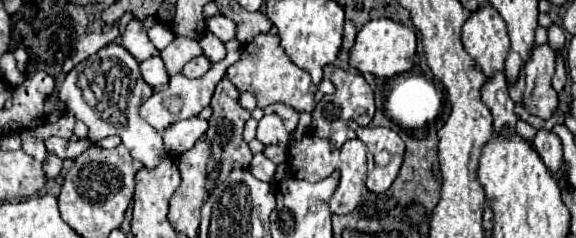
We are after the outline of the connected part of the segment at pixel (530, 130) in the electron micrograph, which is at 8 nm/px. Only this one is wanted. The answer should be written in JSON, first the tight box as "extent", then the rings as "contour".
{"extent":[516,119,537,145],"contour":[[[518,119],[516,124],[516,132],[523,138],[526,138],[526,140],[533,145],[533,139],[537,133],[537,130],[532,125],[522,121],[521,119]]]}

